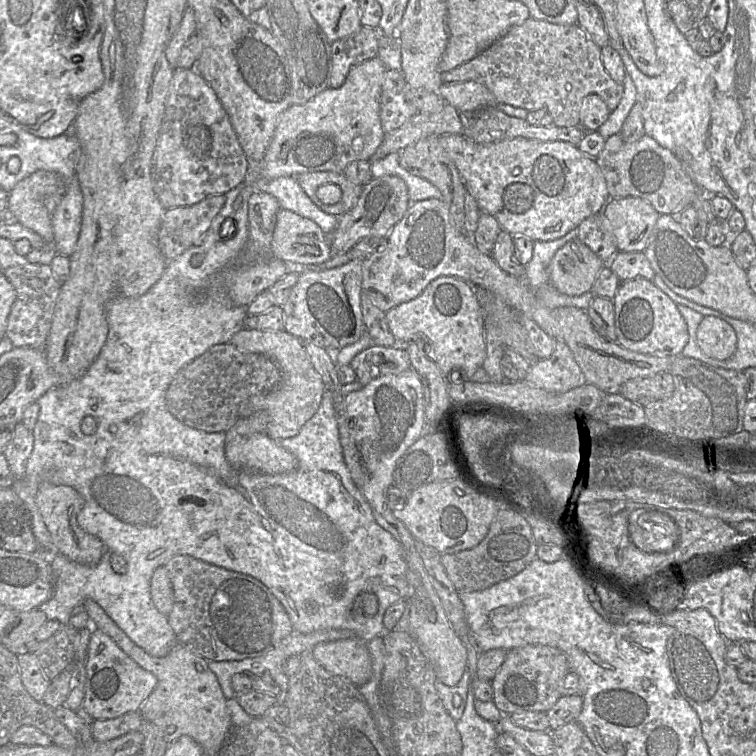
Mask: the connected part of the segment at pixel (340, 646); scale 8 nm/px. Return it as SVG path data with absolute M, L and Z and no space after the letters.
M355 636L319 643L312 653L328 672L345 677L357 686L365 684L371 677L372 660L367 644Z

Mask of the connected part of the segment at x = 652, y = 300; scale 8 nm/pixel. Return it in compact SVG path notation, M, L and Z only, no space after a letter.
M635 278L620 283L613 300L616 341L642 354L676 357L688 343L689 333L677 304L652 281Z

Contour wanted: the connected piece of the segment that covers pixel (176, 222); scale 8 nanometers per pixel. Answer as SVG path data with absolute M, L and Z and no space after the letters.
M215 194L193 205L166 209L158 234L163 256L169 261L193 245L202 244L201 236L207 232L225 201L225 194Z

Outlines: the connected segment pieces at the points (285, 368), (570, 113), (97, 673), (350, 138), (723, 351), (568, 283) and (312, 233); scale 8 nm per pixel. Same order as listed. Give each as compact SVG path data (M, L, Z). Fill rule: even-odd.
M242 328L240 331L234 334L229 343L233 344L242 352L257 353L272 358L280 368L282 374L282 382L280 386L269 394L252 396L249 398L244 404L242 404L239 417L246 417L257 411L265 411L269 415L269 423L266 434L271 439L282 440L296 436L300 432L302 426L318 410L325 392L322 378L314 369L302 340L286 332L284 329L280 331L262 331Z
M528 18L523 24L513 26L508 32L482 50L474 58L440 75L443 83L475 81L484 85L495 97L497 104L509 104L526 111L544 109L558 127L580 125L582 101L587 95L598 95L614 111L623 96L623 83L615 82L604 68L601 50L577 23L560 25Z
M93 628L86 657L85 696L82 707L94 720L113 719L137 712L158 683L157 677L138 665L117 643Z
M376 56L351 67L341 87L328 87L304 104L291 105L278 120L261 162L261 176L275 179L314 171L343 173L354 160L370 160L385 136L380 121L385 71L384 63Z
M704 316L697 328L696 341L705 355L718 360L732 357L738 343L733 327L714 316Z
M577 238L557 250L548 266L551 284L562 294L579 296L591 291L606 263Z
M281 208L276 216L271 250L283 261L321 265L334 253L326 234L312 220Z

